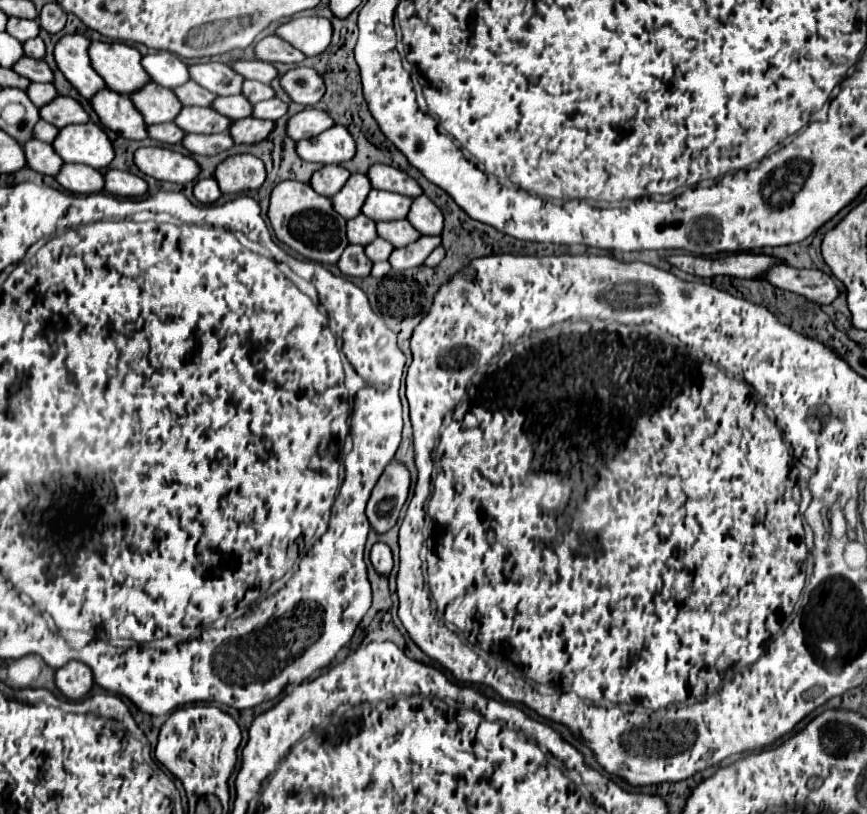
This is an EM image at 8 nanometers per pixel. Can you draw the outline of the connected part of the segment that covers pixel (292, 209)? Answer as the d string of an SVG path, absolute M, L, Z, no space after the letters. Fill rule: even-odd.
M281 182L273 188L269 220L275 230L275 236L307 260L333 264L341 258L343 250L349 244L345 236L345 220L333 210L331 200L317 194L309 184L303 182Z

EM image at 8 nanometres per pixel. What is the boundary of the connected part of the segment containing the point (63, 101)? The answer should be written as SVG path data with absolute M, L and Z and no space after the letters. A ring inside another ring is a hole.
M57 96L51 100L51 104L41 106L39 114L43 120L47 120L49 124L63 128L69 124L85 124L89 122L87 112L81 108L81 104L73 98L67 96Z

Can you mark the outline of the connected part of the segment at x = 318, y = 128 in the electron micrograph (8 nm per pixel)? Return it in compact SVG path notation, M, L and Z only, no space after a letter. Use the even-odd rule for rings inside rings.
M305 108L303 112L291 116L287 120L287 136L297 140L303 138L313 138L317 134L321 134L323 130L331 128L331 118L327 112L319 110L319 108Z

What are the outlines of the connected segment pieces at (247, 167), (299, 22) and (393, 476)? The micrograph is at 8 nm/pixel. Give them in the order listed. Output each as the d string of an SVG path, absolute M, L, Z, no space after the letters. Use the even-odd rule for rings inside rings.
M251 154L229 156L215 168L215 180L223 194L257 190L265 182L265 166Z
M293 18L281 24L275 34L301 50L305 56L321 54L331 42L331 22L327 18Z
M395 460L381 474L367 504L369 524L377 534L385 534L397 524L401 508L409 496L409 482L409 470Z

